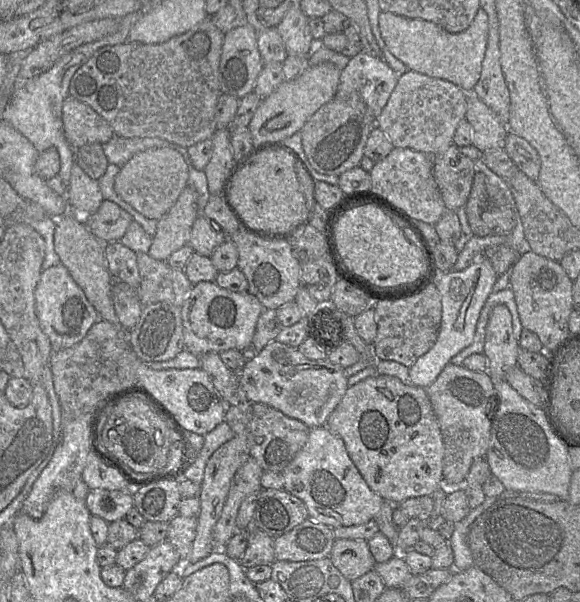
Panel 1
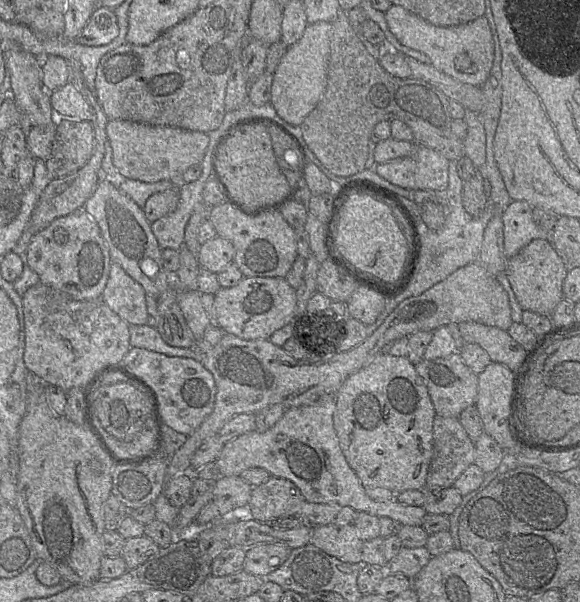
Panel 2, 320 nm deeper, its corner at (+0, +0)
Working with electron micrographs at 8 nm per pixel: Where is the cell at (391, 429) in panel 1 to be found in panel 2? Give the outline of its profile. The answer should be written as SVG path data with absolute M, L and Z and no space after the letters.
M386 351L375 356L359 371L350 375L336 395L334 428L347 463L362 485L381 487L400 494L426 487L428 469L433 456L433 426L436 411L427 386L416 366L407 357L393 356Z

